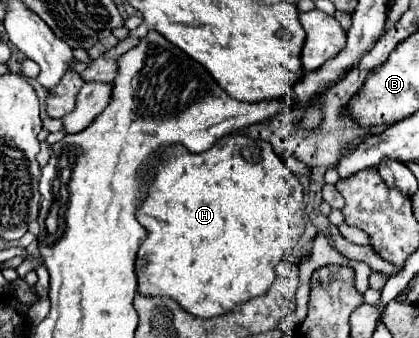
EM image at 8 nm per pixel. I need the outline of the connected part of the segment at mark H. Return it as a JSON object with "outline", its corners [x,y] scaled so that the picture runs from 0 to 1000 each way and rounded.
{"outline":[[[573,391],[525,408],[501,444],[477,450],[477,456],[458,456],[439,432],[411,432],[411,438],[387,438],[387,450],[377,462],[382,462],[382,473],[368,473],[368,485],[358,491],[368,521],[363,521],[363,538],[353,550],[348,586],[325,615],[325,645],[329,645],[334,663],[344,663],[348,686],[353,686],[348,704],[334,722],[334,740],[329,740],[329,757],[325,757],[325,787],[320,787],[325,817],[329,817],[329,864],[344,870],[344,876],[406,876],[444,923],[453,923],[473,941],[511,941],[520,929],[539,929],[563,899],[578,899],[582,888],[597,888],[606,876],[630,870],[644,852],[649,828],[659,828],[654,793],[706,728],[706,716],[716,710],[716,698],[726,686],[726,627],[721,627],[726,568],[721,568],[721,544],[683,497],[683,485],[673,479],[673,462],[659,456],[654,438],[640,420],[597,408],[597,402],[573,396]]]}

